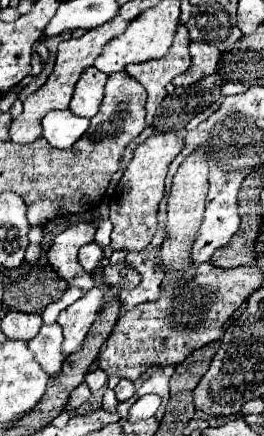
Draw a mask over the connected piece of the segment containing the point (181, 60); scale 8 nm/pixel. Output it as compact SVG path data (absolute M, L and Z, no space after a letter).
M181 24L177 28L177 34L173 38L173 44L169 52L159 60L149 60L141 64L127 66L125 72L133 76L137 82L141 82L147 90L147 126L153 122L155 108L165 98L165 86L179 74L183 74L185 68L189 68L191 56L189 56L189 34L187 28Z

